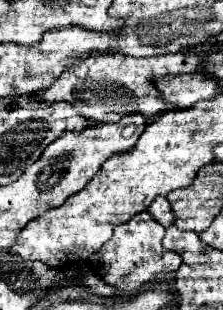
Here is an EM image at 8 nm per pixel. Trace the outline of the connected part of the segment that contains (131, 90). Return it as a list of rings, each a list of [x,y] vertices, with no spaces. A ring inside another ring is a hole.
[[[118,52],[90,54],[86,60],[66,68],[60,78],[46,90],[38,90],[34,96],[38,102],[70,102],[76,106],[78,114],[86,120],[96,122],[118,122],[126,114],[142,112],[148,118],[156,116],[156,108],[164,108],[158,90],[154,90],[152,76],[162,74],[182,74],[196,72],[198,56],[194,54],[170,54],[170,56],[152,56],[152,58],[134,58]],[[148,106],[148,108],[146,108]]]

